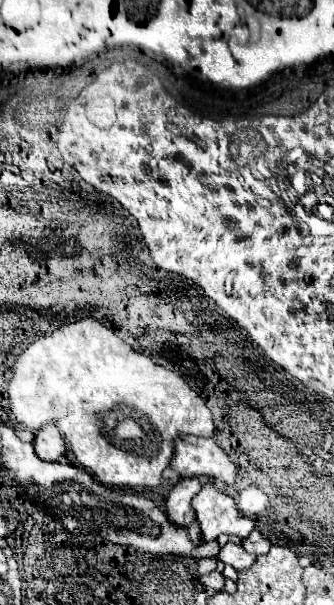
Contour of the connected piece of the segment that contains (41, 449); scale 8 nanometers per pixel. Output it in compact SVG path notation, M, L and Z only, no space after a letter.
M43 426L35 436L35 452L47 462L65 462L65 442L55 426Z

